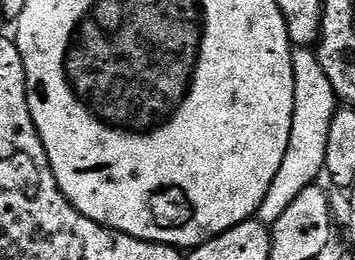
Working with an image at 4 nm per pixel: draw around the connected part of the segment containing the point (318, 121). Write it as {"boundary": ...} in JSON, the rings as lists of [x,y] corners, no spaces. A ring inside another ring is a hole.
{"boundary":[[[307,47],[296,48],[293,52],[293,127],[289,135],[289,147],[285,151],[285,159],[281,159],[281,167],[277,175],[273,175],[273,183],[269,183],[269,191],[259,205],[257,217],[264,225],[268,227],[274,225],[277,219],[281,219],[285,207],[289,207],[289,203],[293,203],[293,199],[297,199],[297,195],[301,195],[305,187],[316,184],[324,176],[325,147],[329,147],[329,127],[333,127],[336,108],[333,83],[329,83],[325,71],[321,71],[321,63],[314,52]]]}

